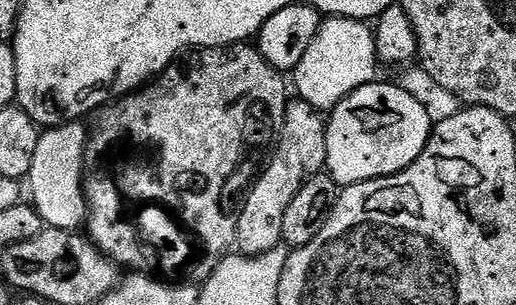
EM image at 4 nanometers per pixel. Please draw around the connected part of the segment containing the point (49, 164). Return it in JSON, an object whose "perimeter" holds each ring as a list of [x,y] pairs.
{"perimeter":[[[80,122],[76,123],[65,123],[61,127],[50,127],[48,129],[41,131],[41,136],[39,137],[39,141],[35,145],[35,161],[31,161],[31,169],[29,170],[29,174],[27,176],[27,191],[33,194],[33,199],[31,198],[31,206],[37,210],[39,213],[39,217],[44,221],[46,227],[58,227],[59,229],[63,229],[64,231],[72,231],[76,232],[78,230],[77,227],[86,222],[87,219],[87,204],[85,201],[85,144],[87,142],[87,131],[86,128],[81,128],[82,124]]]}

